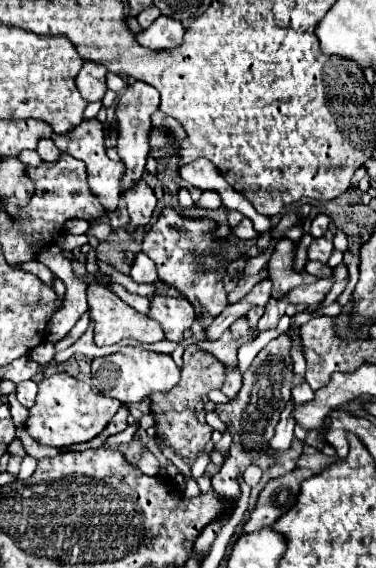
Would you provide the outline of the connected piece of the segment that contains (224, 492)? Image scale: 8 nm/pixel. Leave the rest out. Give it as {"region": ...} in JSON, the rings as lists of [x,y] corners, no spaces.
{"region":[[[280,335],[278,339],[270,341],[252,361],[250,369],[244,373],[244,383],[238,395],[226,403],[218,405],[220,417],[230,425],[232,445],[230,445],[230,459],[224,461],[222,469],[212,477],[212,487],[222,499],[240,499],[240,485],[236,481],[236,475],[244,471],[252,459],[260,457],[264,451],[268,451],[268,443],[274,437],[274,427],[280,419],[282,409],[290,401],[290,385],[292,385],[292,359],[290,359],[290,339],[288,335]]]}

